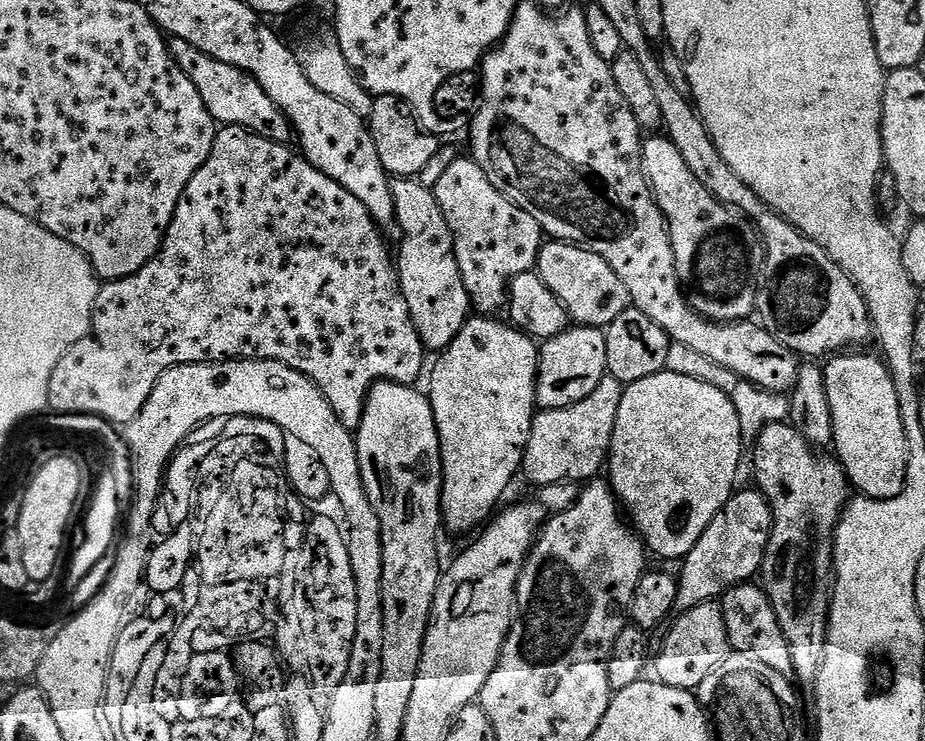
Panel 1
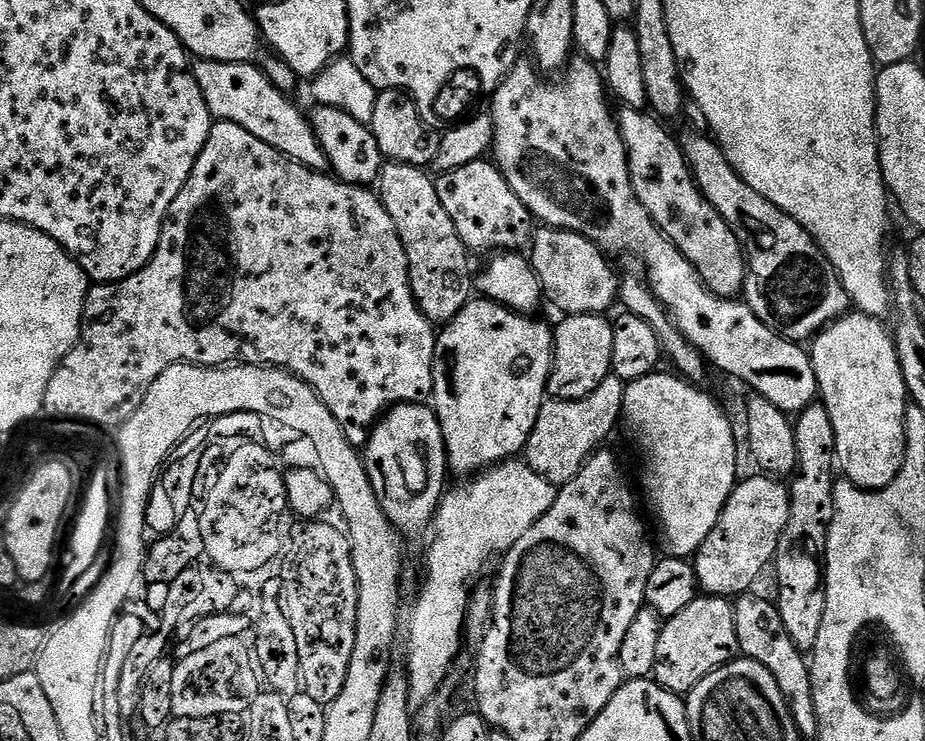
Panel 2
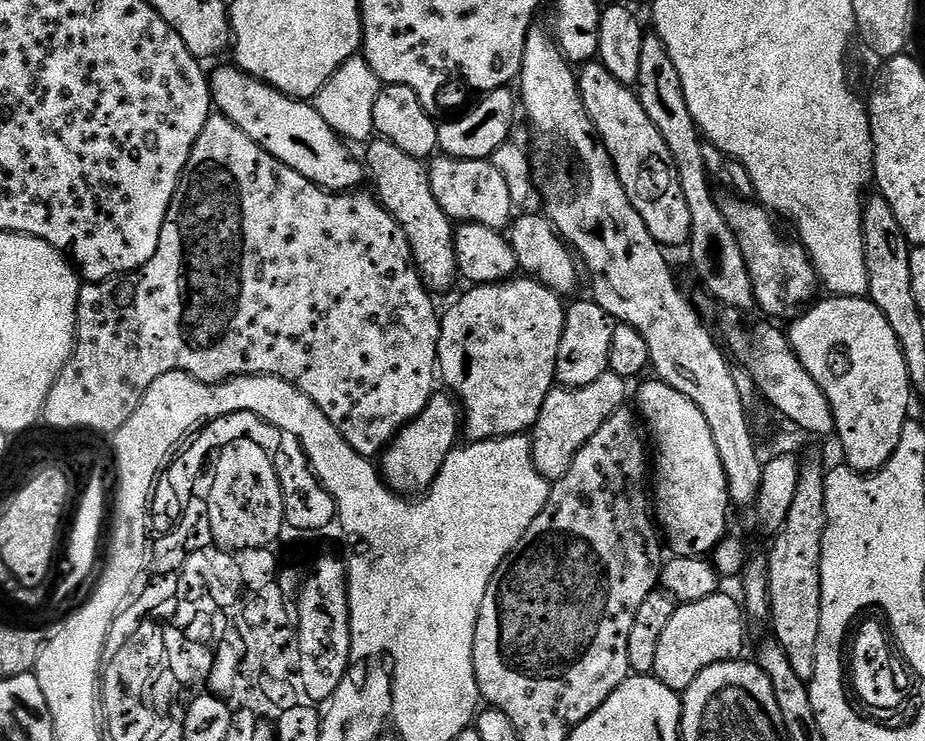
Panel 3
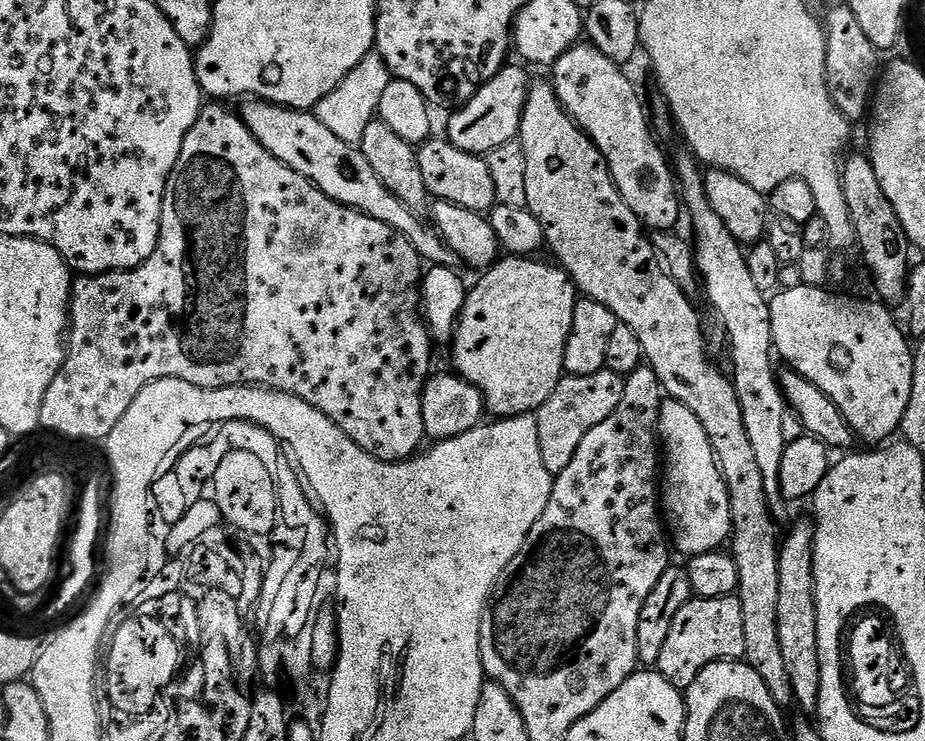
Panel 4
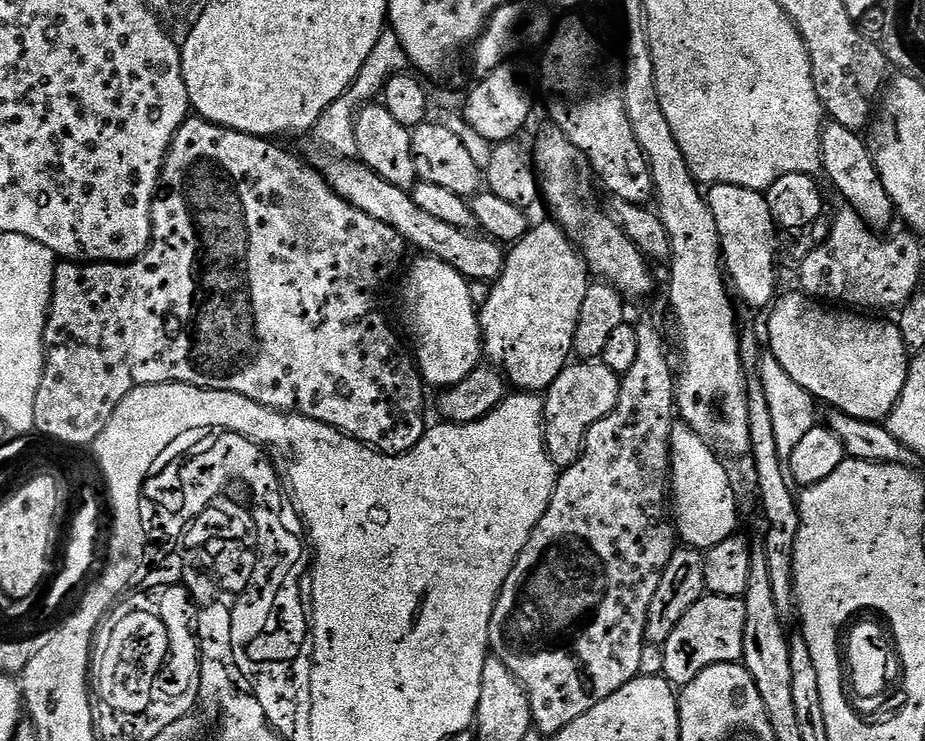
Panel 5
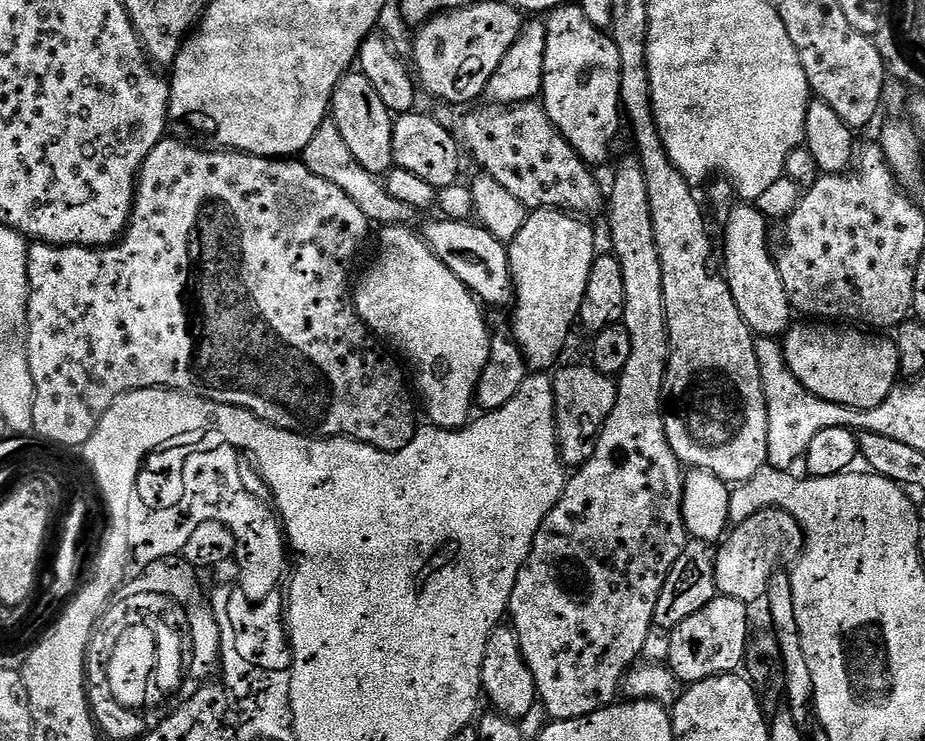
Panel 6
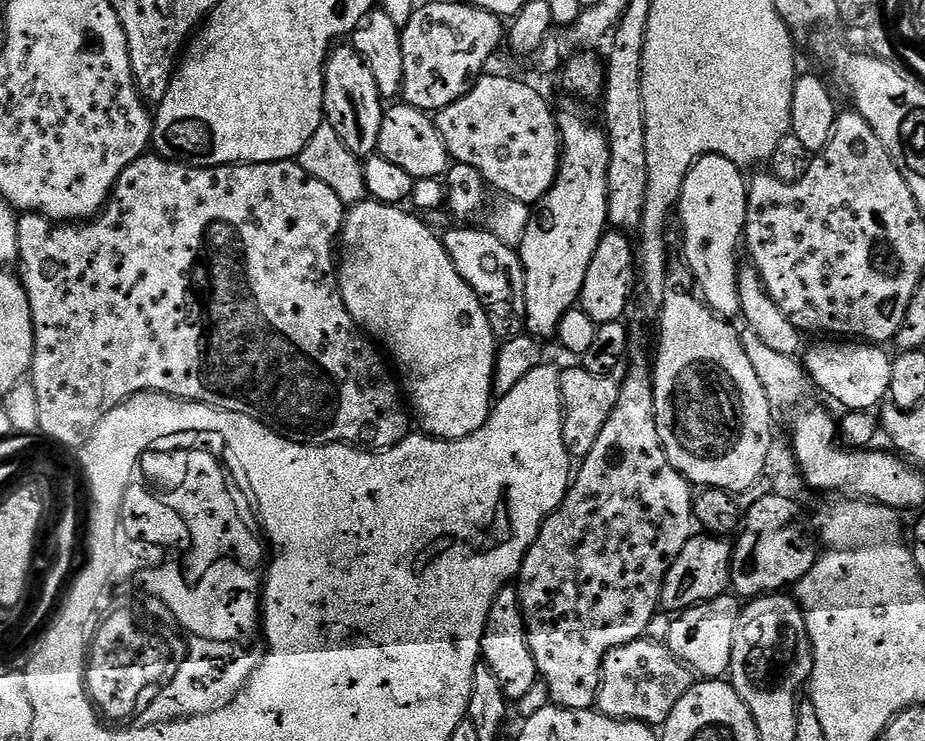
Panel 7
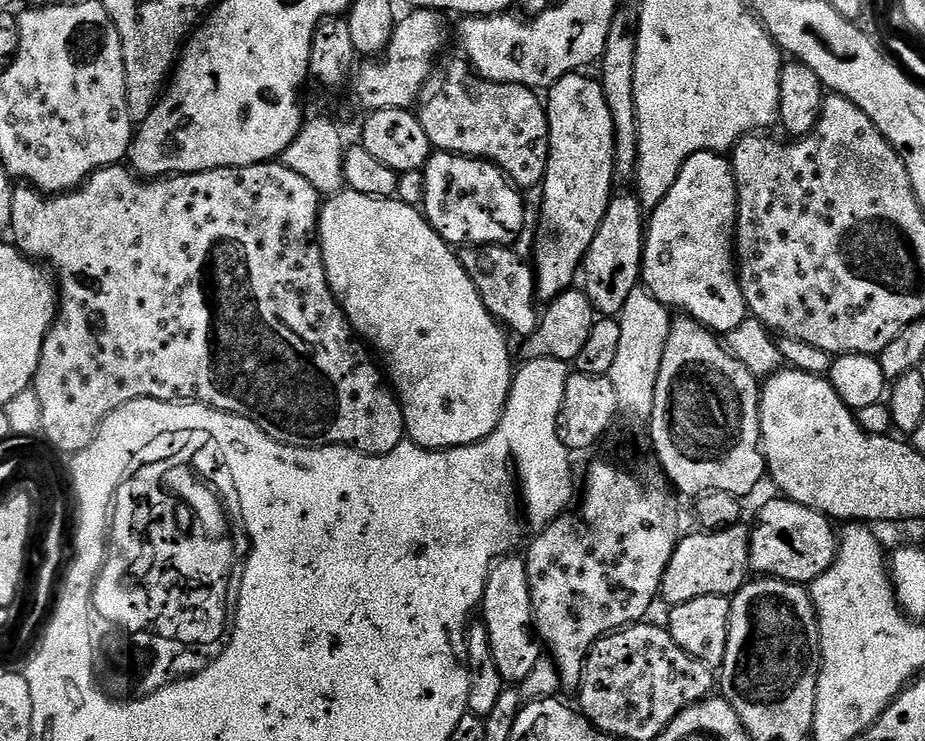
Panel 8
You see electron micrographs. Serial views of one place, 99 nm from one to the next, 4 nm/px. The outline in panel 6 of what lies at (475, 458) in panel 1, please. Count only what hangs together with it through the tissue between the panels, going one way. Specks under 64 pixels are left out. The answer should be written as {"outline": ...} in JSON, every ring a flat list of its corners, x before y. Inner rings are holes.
{"outline":[[537,208,507,245,516,304,510,335,523,350,529,369,555,369,556,359,563,354,568,335,580,319,586,282,590,282,598,255,596,232,584,220,559,208]]}

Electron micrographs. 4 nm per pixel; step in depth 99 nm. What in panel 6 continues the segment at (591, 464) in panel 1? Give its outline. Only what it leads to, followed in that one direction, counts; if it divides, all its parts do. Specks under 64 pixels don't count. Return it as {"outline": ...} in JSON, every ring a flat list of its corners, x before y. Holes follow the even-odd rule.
{"outline":[[572,364,564,369,561,367,552,376,556,399,556,445,560,451,560,461,568,470,575,470,590,462,590,454,594,454,596,449,596,439,600,437,616,401,616,380,584,364]]}

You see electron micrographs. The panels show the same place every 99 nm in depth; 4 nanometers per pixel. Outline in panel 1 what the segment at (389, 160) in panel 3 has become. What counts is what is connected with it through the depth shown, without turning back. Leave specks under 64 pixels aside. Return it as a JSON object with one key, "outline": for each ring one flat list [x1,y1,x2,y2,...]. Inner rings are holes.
{"outline":[[401,176,392,180,392,194,396,211,395,227,400,228,401,232,400,252,398,248,398,255,395,257,396,270,400,274,400,293,406,298,414,330,418,330,418,338,422,338,425,349,429,353,439,354,448,349,454,338,458,338,458,330,462,330,462,326,470,319,470,313,473,311,472,299,466,294,466,286,458,270,458,258,450,226,438,206,435,191,422,186,419,178]]}

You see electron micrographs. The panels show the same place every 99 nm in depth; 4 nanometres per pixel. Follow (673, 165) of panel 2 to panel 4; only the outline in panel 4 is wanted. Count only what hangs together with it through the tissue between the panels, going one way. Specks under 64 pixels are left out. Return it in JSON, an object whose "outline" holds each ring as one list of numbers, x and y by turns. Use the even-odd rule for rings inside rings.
{"outline":[[581,42,566,50,566,54,562,54,562,58,558,58,558,62,551,65,550,72,552,72,551,79,554,81,556,93,568,112,568,117,588,135,594,142,594,146,598,146,626,206,634,210,634,214,645,229,673,231,677,227,676,223,682,220,682,201,674,168,669,157,668,160,664,157,664,152,656,141,658,136,650,123,645,101,644,104,640,101,635,86,628,81,628,76,624,73,627,71,621,65,610,62,610,58,606,58,606,54,602,54,602,50,598,50,593,44]]}

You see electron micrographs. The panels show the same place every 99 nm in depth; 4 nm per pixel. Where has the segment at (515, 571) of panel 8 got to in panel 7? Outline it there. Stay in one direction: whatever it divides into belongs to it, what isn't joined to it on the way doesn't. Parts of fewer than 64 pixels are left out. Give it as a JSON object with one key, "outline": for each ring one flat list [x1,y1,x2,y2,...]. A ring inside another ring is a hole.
{"outline":[[515,587,503,588,490,606,490,618,486,618,486,630,482,634,480,655,483,663,494,670,498,682,502,682,509,702,515,702,527,694,540,675,534,662,534,654,528,645,528,631,524,625,524,612,520,608,520,593]]}

